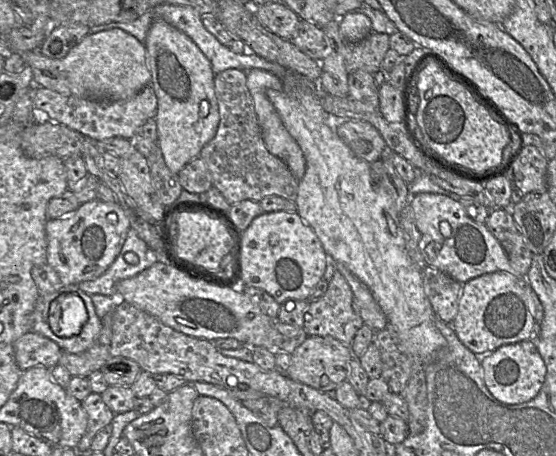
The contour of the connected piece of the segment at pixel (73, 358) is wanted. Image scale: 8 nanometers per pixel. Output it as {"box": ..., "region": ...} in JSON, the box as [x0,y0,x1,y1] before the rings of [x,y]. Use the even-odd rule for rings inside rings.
{"box":[58,312,112,378],"region":[[[109,312],[101,319],[102,330],[98,341],[79,354],[62,352],[58,364],[63,366],[72,377],[88,378],[93,372],[100,371],[111,357],[112,321],[112,312]]]}

